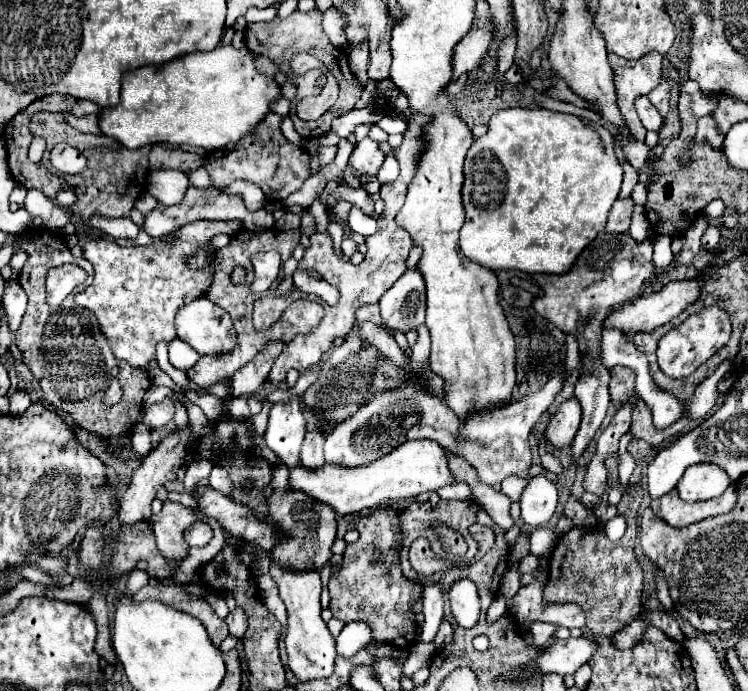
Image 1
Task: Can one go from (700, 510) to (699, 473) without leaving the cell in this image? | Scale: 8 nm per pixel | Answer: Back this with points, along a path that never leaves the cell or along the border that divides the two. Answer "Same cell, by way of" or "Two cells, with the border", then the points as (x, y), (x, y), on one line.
Two cells, with the border (676, 488), (682, 500), (685, 500), (687, 503), (696, 503), (722, 496), (729, 487), (734, 486)

